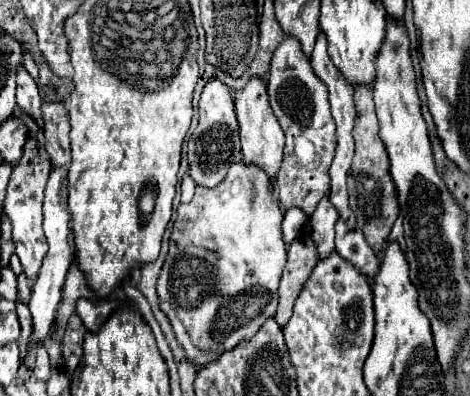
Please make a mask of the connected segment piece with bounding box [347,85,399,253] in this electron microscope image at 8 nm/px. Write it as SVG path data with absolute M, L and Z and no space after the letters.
M359 85L355 87L355 109L357 109L357 119L355 119L355 157L351 171L347 175L347 187L349 187L349 205L353 213L357 215L357 223L365 233L367 243L381 253L385 239L389 237L389 231L399 215L399 201L397 201L397 191L389 173L389 155L383 145L383 141L377 135L377 117L375 117L375 107L373 107L373 87L371 85Z

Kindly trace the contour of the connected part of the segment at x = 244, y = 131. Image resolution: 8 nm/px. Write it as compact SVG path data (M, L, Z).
M251 77L247 85L235 95L235 111L239 121L239 135L241 135L241 153L245 163L255 163L261 169L267 171L271 179L275 179L275 173L279 171L283 147L285 147L285 135L279 127L279 121L275 119L275 113L271 111L269 99L267 99L267 83L261 77Z

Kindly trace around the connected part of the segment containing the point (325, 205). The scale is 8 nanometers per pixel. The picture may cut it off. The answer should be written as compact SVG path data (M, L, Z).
M325 195L321 199L321 203L317 205L315 213L311 215L311 237L317 243L319 255L327 257L329 253L335 251L335 223L339 219L339 213L335 211L335 207L329 201L329 195Z

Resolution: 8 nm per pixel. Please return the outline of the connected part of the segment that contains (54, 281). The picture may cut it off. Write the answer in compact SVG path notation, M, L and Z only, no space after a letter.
M55 167L49 173L49 181L45 187L45 201L43 201L43 231L47 235L47 243L49 243L49 251L43 259L43 267L39 271L39 277L35 279L33 285L33 293L29 299L29 309L33 315L33 339L37 343L41 343L55 319L55 311L57 305L61 301L61 287L65 283L65 275L69 271L69 263L71 263L71 243L69 243L69 221L71 221L71 213L67 209L67 169L65 167Z

